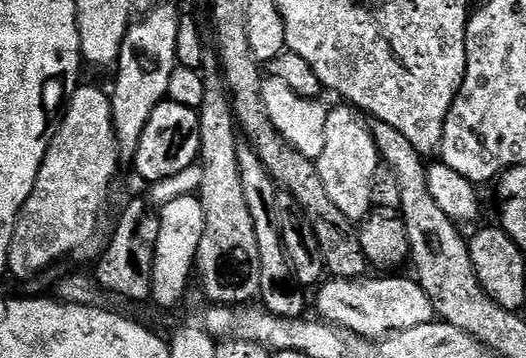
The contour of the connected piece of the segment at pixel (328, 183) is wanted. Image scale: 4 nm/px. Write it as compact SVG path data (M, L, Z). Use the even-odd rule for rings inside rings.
M341 103L338 109L330 108L323 155L315 159L328 198L354 223L364 221L374 212L373 184L377 181L377 165L379 169L372 128L368 124L365 126L361 120L362 114L348 104Z

